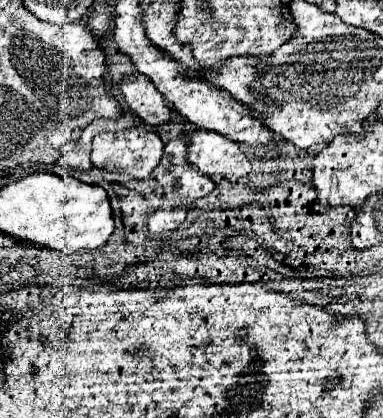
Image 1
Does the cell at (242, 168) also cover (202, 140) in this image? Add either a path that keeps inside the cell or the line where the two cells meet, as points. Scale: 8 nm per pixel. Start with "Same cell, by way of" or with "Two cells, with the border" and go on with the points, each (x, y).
Same cell, by way of (218, 155)

